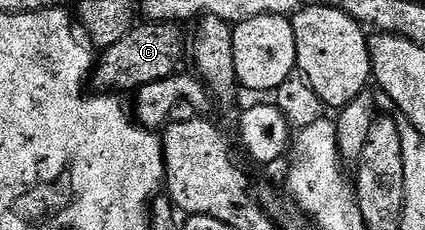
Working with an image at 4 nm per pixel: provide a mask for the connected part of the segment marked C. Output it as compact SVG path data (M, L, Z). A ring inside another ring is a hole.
M142 22L131 32L124 34L116 46L108 46L97 57L92 68L92 84L102 94L137 93L140 86L148 86L148 82L160 82L164 78L175 75L182 64L182 59L188 56L188 40L182 37L177 23L156 24Z

